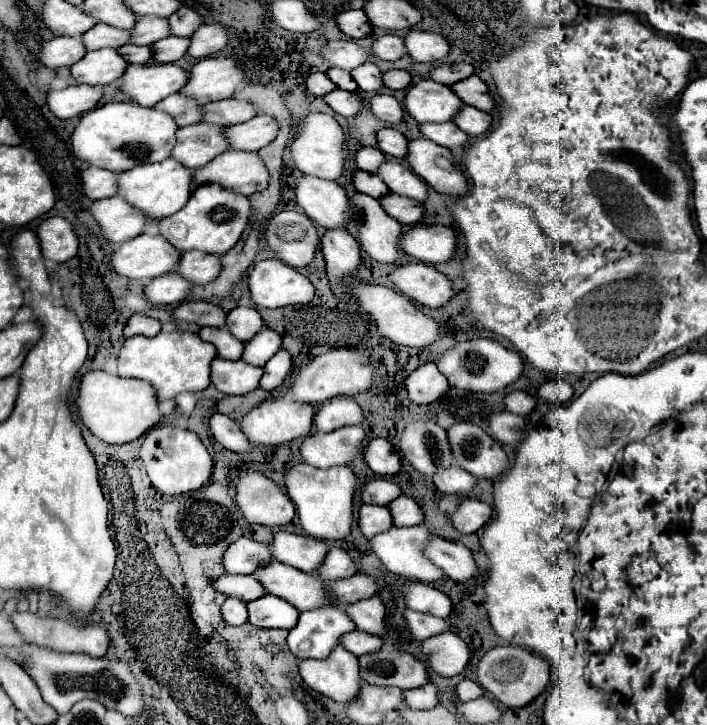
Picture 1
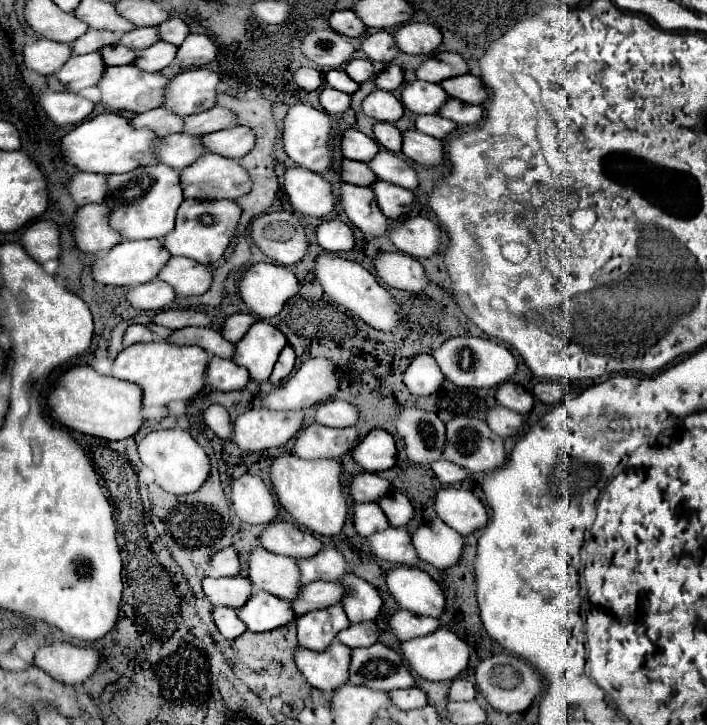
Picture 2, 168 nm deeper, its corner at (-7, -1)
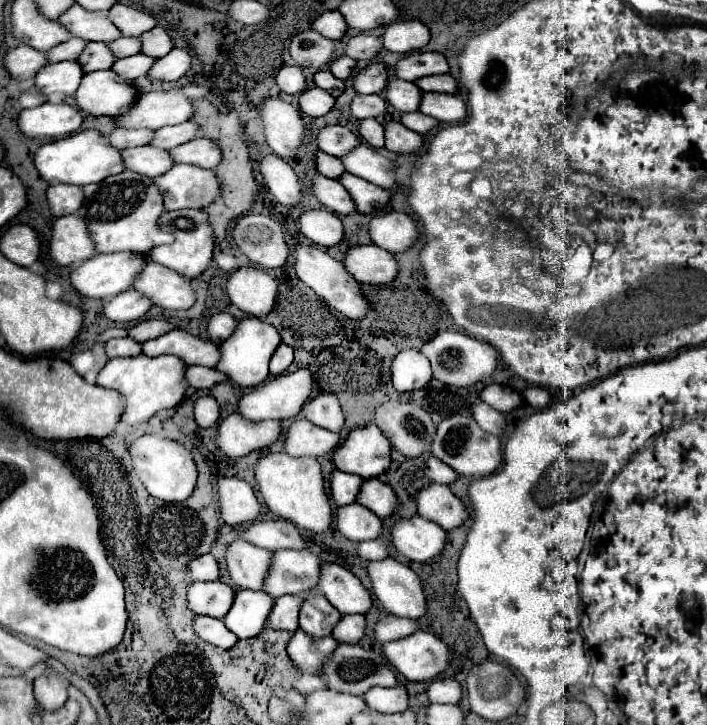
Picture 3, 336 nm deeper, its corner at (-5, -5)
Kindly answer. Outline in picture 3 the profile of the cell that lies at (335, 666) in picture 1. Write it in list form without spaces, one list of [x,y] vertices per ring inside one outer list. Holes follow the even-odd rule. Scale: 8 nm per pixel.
[[[296,630],[296,634],[288,642],[288,656],[302,674],[318,676],[318,672],[322,672],[326,660],[330,660],[330,656],[334,654],[336,646],[338,646],[338,642],[332,636],[314,640],[308,634],[304,634],[302,630]]]

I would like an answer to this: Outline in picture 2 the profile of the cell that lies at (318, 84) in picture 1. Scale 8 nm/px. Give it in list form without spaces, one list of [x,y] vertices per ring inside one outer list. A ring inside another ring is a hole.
[[[298,68],[298,70],[292,72],[292,78],[294,78],[294,82],[296,82],[300,88],[304,88],[304,90],[308,90],[308,92],[318,90],[318,88],[322,86],[322,76],[320,76],[320,72],[314,70],[314,68]]]

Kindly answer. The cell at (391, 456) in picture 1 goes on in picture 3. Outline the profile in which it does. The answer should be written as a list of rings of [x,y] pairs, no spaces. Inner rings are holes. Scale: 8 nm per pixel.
[[[376,424],[356,428],[334,452],[334,464],[342,472],[376,478],[390,468],[390,440]]]

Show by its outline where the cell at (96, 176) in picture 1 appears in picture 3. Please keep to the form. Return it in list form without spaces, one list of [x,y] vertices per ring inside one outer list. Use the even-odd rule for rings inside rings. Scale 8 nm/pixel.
[[[52,184],[46,192],[50,210],[56,218],[74,214],[82,208],[82,188],[70,184]]]

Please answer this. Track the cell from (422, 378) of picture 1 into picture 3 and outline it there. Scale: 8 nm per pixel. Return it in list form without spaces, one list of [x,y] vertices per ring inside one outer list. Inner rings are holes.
[[[402,350],[392,362],[392,384],[398,392],[422,390],[432,380],[432,368],[418,350]]]

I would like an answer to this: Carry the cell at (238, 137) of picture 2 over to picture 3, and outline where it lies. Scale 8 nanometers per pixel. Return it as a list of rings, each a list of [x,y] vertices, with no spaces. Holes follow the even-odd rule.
[[[194,138],[178,148],[172,148],[170,154],[180,164],[196,164],[202,168],[216,168],[222,160],[222,148],[218,148],[218,144],[210,138]]]

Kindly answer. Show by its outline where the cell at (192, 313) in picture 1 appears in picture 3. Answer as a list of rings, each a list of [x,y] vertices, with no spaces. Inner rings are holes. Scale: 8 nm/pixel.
[[[154,318],[154,320],[142,320],[138,322],[134,328],[128,330],[128,336],[134,338],[136,342],[146,342],[146,340],[152,340],[152,338],[158,338],[170,330],[174,330],[176,324],[168,322],[168,320],[160,320],[160,318]]]

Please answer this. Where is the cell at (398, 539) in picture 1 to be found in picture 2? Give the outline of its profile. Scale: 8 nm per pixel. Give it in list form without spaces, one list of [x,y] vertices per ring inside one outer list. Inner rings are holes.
[[[390,526],[382,532],[376,532],[368,536],[368,544],[378,560],[386,560],[390,564],[400,564],[400,566],[416,566],[418,562],[410,534],[404,528]]]

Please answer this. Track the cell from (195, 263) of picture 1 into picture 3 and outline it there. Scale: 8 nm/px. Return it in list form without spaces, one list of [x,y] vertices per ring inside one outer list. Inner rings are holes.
[[[150,260],[136,278],[134,288],[154,304],[170,310],[188,310],[196,302],[196,284],[192,280]]]

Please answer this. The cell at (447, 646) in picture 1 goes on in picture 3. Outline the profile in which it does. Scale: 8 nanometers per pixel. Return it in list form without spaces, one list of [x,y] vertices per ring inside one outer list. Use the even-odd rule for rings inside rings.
[[[418,630],[402,640],[386,642],[384,654],[400,674],[412,682],[430,682],[450,668],[452,652],[442,638]]]

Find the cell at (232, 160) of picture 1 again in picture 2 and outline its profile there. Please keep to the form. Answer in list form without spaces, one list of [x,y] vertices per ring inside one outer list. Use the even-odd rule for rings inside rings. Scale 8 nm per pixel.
[[[202,154],[194,164],[180,170],[182,194],[192,200],[236,200],[252,188],[238,160]]]

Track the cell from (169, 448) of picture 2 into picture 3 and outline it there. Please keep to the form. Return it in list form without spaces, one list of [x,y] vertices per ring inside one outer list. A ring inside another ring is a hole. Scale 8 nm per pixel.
[[[156,434],[140,436],[138,440],[132,442],[130,456],[132,456],[134,468],[140,472],[146,472],[144,484],[154,498],[160,498],[164,502],[182,502],[182,500],[190,498],[190,492],[194,492],[196,478],[198,478],[196,462],[190,456],[190,452],[182,444],[178,444],[176,440],[162,438]]]

